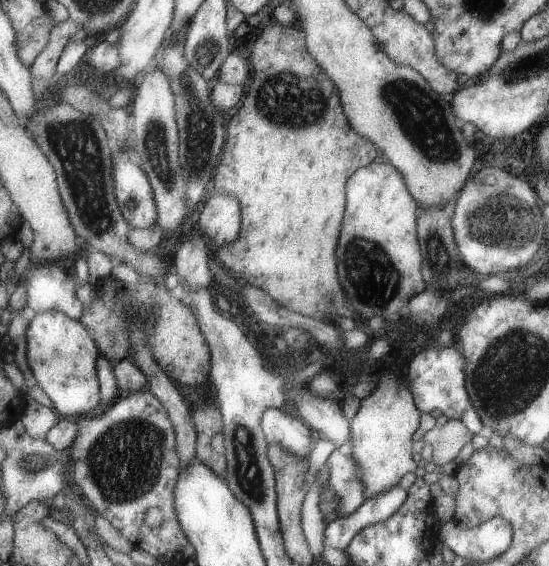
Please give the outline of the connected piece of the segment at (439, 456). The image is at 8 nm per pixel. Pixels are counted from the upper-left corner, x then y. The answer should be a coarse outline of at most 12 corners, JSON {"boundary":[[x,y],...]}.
{"boundary":[[461,421],[427,431],[420,445],[431,445],[432,462],[455,460],[472,441]]}

